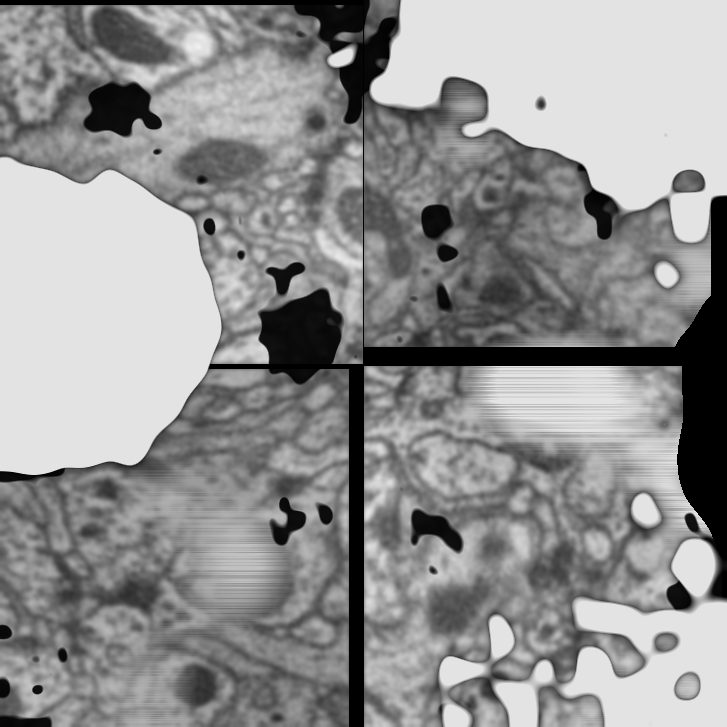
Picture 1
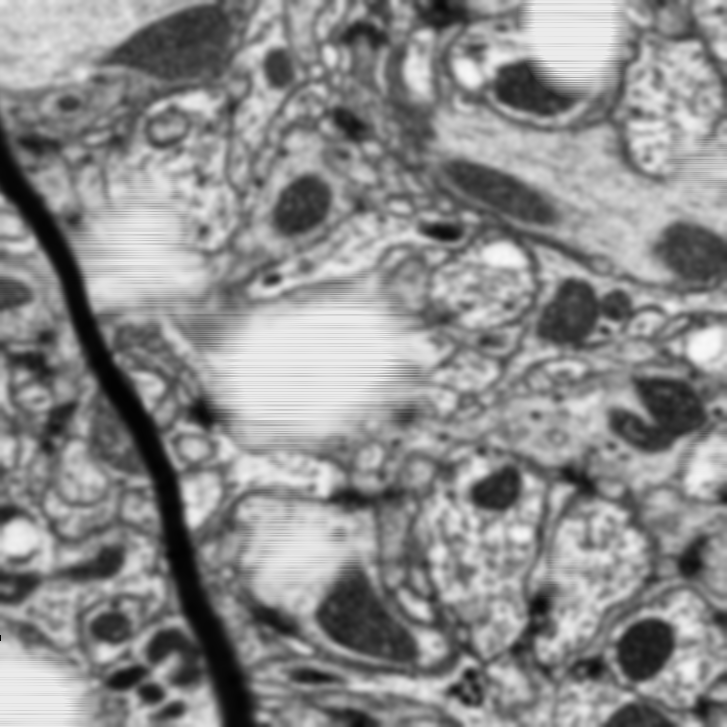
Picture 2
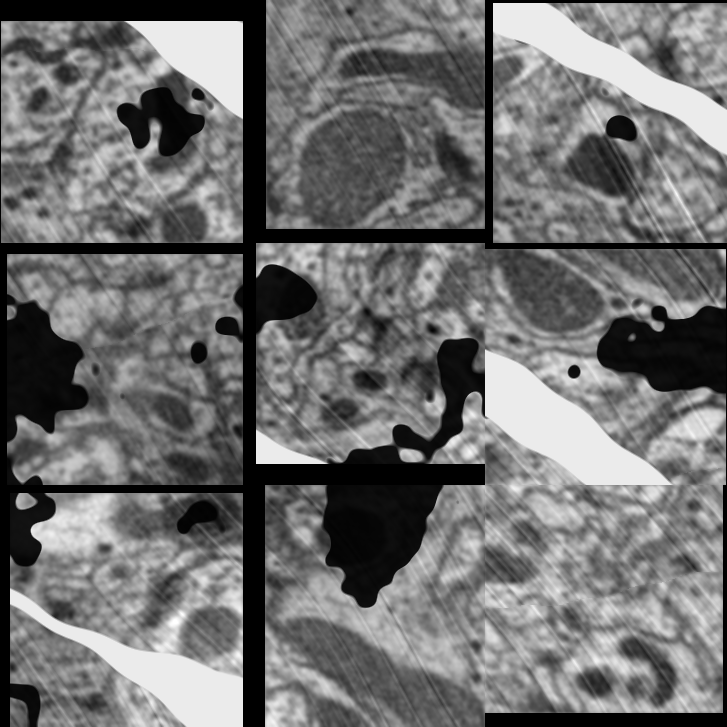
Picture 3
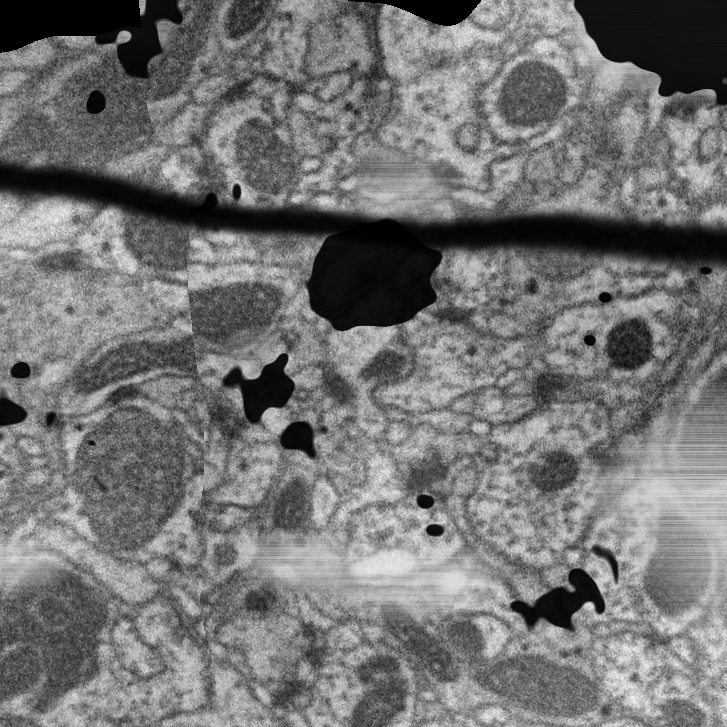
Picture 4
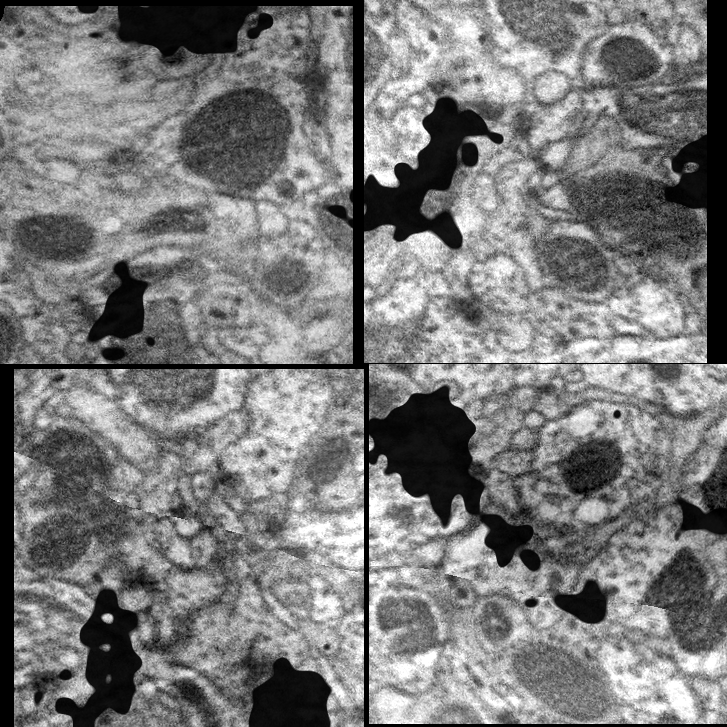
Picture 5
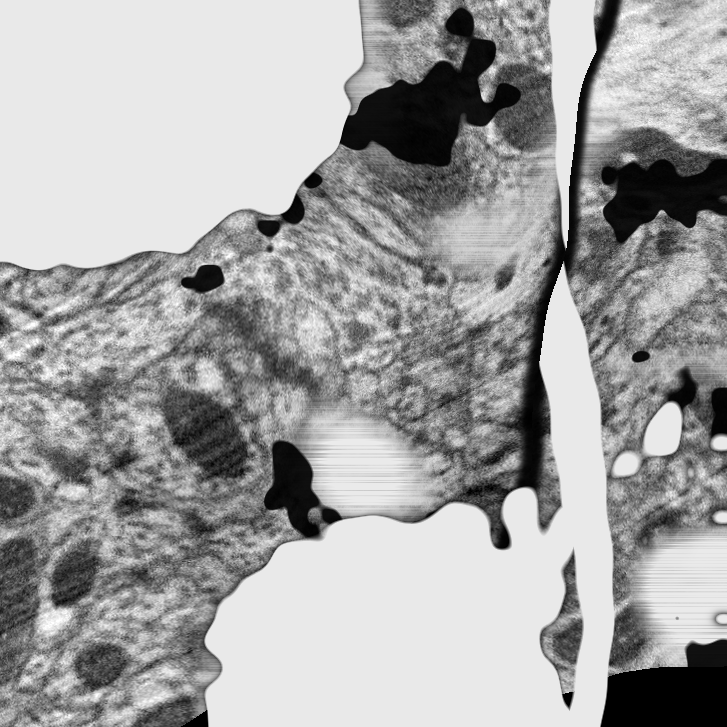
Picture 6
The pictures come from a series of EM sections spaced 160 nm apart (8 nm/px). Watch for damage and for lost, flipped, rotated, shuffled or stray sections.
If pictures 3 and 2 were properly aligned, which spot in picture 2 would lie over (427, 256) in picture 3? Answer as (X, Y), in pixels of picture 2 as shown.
(396, 43)

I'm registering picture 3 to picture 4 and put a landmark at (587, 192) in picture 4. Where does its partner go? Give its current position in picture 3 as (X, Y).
(400, 623)

